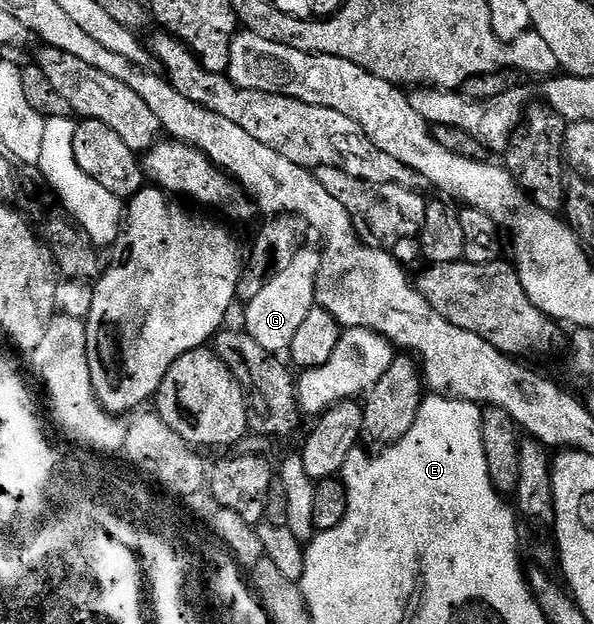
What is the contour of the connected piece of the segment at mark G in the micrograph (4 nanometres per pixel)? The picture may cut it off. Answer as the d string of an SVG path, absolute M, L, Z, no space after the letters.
M300 248L289 266L268 279L265 286L247 303L244 314L243 329L246 333L258 340L266 352L277 356L283 355L291 347L302 320L306 320L306 312L310 312L316 305L316 277L320 267L319 253L314 249Z

